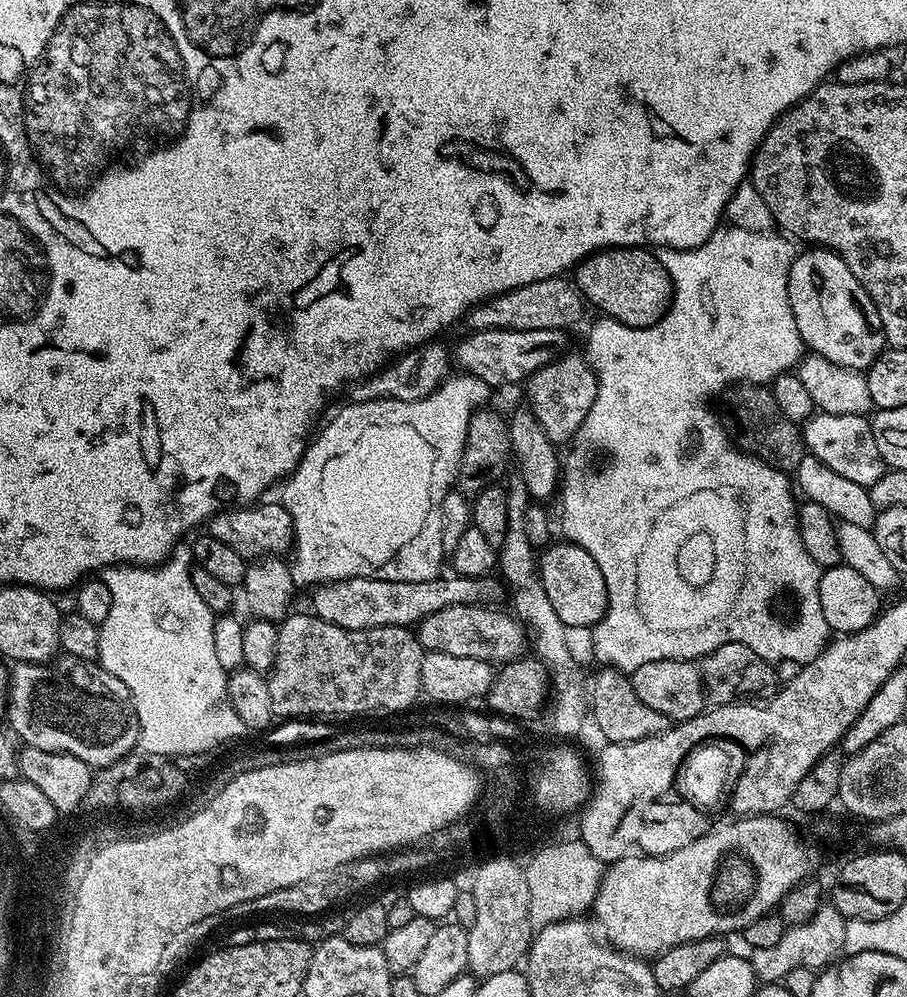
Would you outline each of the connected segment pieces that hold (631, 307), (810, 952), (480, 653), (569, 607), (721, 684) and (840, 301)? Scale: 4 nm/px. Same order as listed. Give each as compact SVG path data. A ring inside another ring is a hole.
M606 248L602 252L593 252L581 260L574 272L574 283L580 289L580 295L589 305L617 322L631 328L649 328L663 320L668 309L674 304L674 285L672 275L664 267L664 261L655 251L648 248Z
M823 903L810 921L802 925L785 927L782 938L776 945L751 949L750 959L757 981L783 981L784 977L790 974L790 970L799 970L801 966L817 970L829 967L845 951L847 925L848 920L844 913L835 904Z
M483 604L447 606L438 610L418 624L420 647L428 652L455 654L457 658L487 660L493 666L515 660L526 648L526 629L515 615L507 616L495 610Z
M553 543L543 553L543 560L540 560L545 588L548 589L550 602L554 602L554 610L558 610L558 618L562 618L562 622L591 629L599 624L608 611L608 587L604 581L604 572L600 569L599 560L593 558L589 549L581 544L563 543Z
M723 644L709 656L699 656L693 660L646 662L634 669L630 679L638 698L642 698L646 706L673 721L683 722L693 720L711 708L721 708L745 698L760 698L771 693L777 687L776 672L772 668L775 667L748 645Z
M823 246L809 247L809 252L804 252L795 257L792 268L788 271L788 301L800 331L800 339L808 344L820 356L825 356L828 362L838 364L844 368L868 370L873 367L886 348L882 318L878 314L875 302L864 289L864 283L857 278L853 265L848 264L843 255Z

